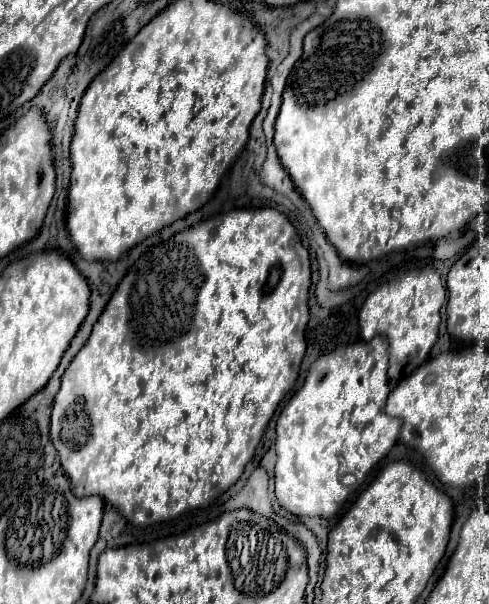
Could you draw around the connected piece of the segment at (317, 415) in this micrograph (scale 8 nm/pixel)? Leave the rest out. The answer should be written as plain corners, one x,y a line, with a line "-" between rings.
375,336
369,342
355,342
345,348
335,348
317,358
303,386
293,394
277,420
277,464
275,464
275,496
277,502
295,516
333,516
347,496
357,490
367,472
393,448
399,438
401,420
385,414
385,400
389,396
387,376
389,340

